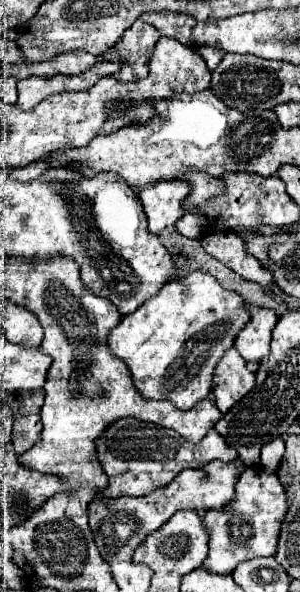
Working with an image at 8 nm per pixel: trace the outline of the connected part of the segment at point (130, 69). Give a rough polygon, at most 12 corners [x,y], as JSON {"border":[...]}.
{"border":[[137,20],[101,60],[127,60],[113,76],[123,82],[149,74],[147,58],[161,34]]}

